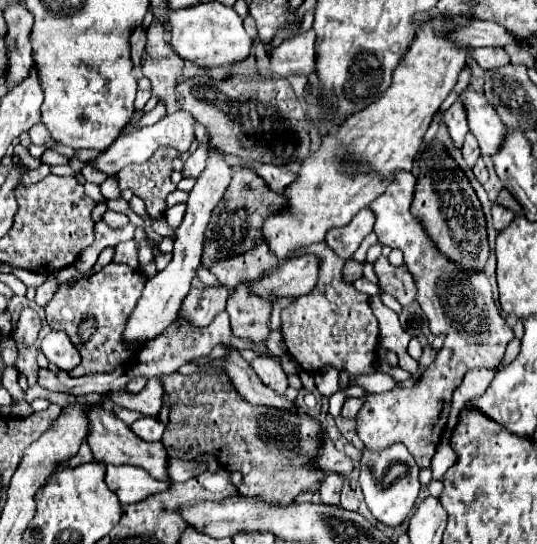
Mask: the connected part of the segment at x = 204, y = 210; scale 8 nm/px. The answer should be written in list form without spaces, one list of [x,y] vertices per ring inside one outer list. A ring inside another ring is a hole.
[[[215,153],[207,159],[205,171],[197,177],[195,187],[189,193],[187,201],[187,211],[183,217],[183,223],[177,227],[177,239],[175,239],[175,249],[173,249],[173,259],[171,263],[157,273],[153,279],[147,281],[143,295],[137,301],[137,307],[133,309],[127,327],[123,331],[123,343],[133,347],[133,345],[145,345],[151,339],[159,337],[177,317],[179,313],[179,301],[189,293],[191,289],[191,279],[195,277],[195,271],[201,263],[201,253],[203,253],[203,237],[205,237],[205,227],[209,223],[211,211],[215,205],[223,199],[223,193],[227,191],[231,183],[231,165],[225,163],[221,153]]]

